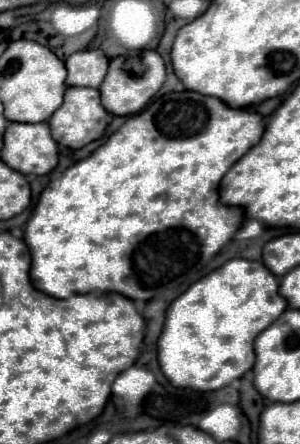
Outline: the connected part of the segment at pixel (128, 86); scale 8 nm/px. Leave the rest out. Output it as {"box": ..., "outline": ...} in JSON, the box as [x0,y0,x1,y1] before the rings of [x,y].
{"box":[99,50,165,116],"outline":[[[143,50],[141,52],[141,62],[145,66],[143,74],[133,74],[133,72],[125,70],[123,62],[125,62],[123,56],[111,60],[107,80],[103,80],[103,84],[99,86],[99,92],[101,92],[101,100],[103,100],[103,106],[107,108],[107,112],[117,114],[117,116],[131,116],[131,114],[141,112],[145,108],[145,104],[155,96],[155,92],[163,86],[165,62],[155,50]]]}

